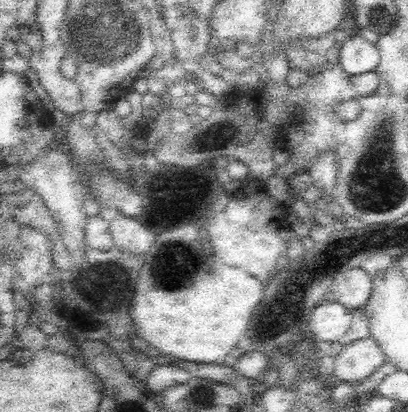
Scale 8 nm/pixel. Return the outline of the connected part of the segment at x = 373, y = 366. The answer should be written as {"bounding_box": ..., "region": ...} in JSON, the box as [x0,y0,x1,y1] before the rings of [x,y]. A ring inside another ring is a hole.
{"bounding_box":[332,337,386,382],"region":[[[371,337],[361,338],[339,348],[332,380],[362,382],[386,362],[386,356]]]}

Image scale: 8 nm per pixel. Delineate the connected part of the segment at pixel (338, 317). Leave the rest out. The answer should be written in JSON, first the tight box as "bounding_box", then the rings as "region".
{"bounding_box":[308,302,353,344],"region":[[[323,302],[312,310],[308,334],[336,344],[350,328],[353,312],[336,302]]]}

